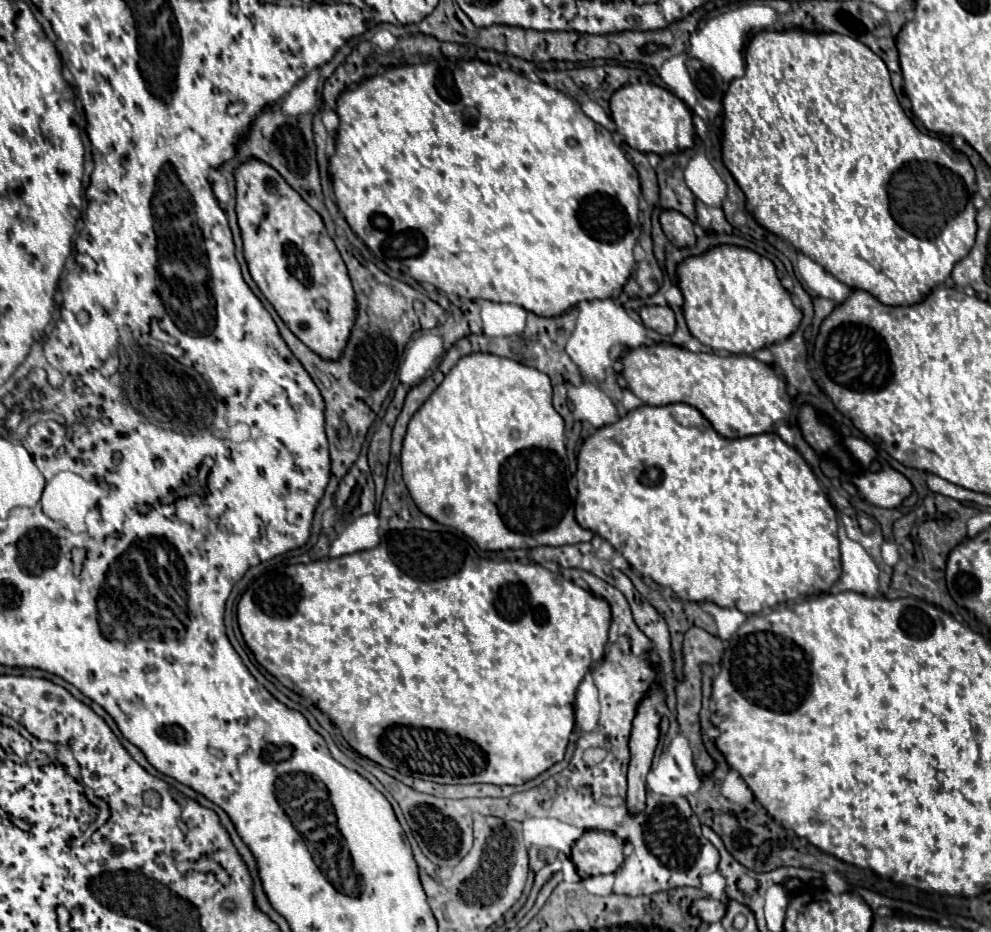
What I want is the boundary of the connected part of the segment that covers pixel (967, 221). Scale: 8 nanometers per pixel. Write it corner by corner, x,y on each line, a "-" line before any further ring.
789,28
781,32
765,30
755,34
753,42
749,42
747,46
745,60
745,74
741,78
731,80
723,96
721,154
723,164
729,168
729,172
741,186
747,200
745,206
749,212
753,212
755,222
767,228
769,232
789,240
795,246
795,250
803,252
805,256
821,264
827,272
831,272
849,288
865,290
887,306
915,304
935,286
943,284
945,278
949,278
953,266
969,254
975,242
975,170
967,158
955,152
947,152
945,144
939,138
927,136
915,128
915,124
905,116
903,108
899,106
885,62
871,48
867,48
863,42
851,36
837,32
809,32
803,28

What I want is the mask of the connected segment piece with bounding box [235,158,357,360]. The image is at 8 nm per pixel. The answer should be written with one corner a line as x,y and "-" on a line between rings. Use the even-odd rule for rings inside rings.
249,158
235,168
237,218
249,272
289,330
313,352
335,360
355,320
355,292
321,216
269,164

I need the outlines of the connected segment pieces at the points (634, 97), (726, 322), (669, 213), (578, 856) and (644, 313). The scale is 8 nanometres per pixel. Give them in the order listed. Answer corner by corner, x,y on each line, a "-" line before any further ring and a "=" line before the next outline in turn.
627,84
613,92
609,100
611,118
625,142
639,152
655,152
659,156
677,154
693,146
695,128
691,110
671,90
655,84
=
733,244
713,246
677,266
683,292
683,314
691,334
705,346
729,354
753,354
785,340
801,322
801,310
781,286
769,258
=
663,210
659,216
661,228
665,232
665,236
677,246
693,246
695,244
695,232
693,232
693,222
683,216
677,210
=
587,830
571,848
579,876
611,874
623,864
623,842
611,832
=
641,306
639,316
647,328
653,328
659,334
675,332
675,316
669,306

